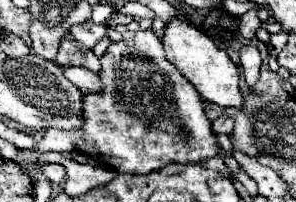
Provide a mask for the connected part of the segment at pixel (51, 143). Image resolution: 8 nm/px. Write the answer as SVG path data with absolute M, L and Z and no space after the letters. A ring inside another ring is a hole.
M151 28L113 42L99 60L103 90L83 94L81 128L47 128L41 142L35 144L39 152L77 150L99 164L111 166L115 172L127 174L147 174L171 162L203 162L221 156L221 144L205 116L199 92L165 58L163 44Z

